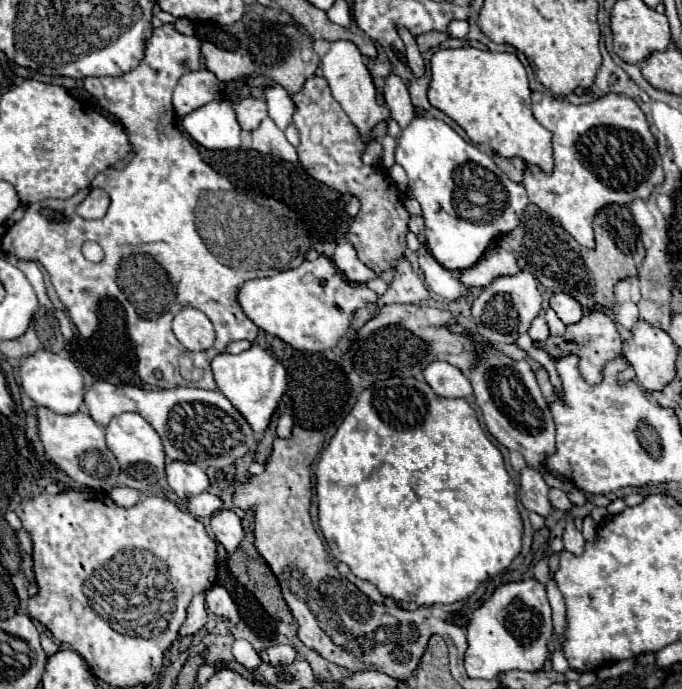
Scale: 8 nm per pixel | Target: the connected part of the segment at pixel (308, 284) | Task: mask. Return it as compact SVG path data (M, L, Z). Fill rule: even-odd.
M328 257L304 261L296 269L276 273L266 279L246 281L238 289L238 303L244 313L266 333L272 333L298 351L324 351L350 329L352 317L368 303L376 303L378 295L360 283L350 283Z

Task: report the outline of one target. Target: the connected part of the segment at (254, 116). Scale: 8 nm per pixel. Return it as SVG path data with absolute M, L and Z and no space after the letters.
M253 97L238 98L232 102L234 111L236 111L236 119L242 127L242 131L252 133L260 121L268 116L267 105L265 101Z

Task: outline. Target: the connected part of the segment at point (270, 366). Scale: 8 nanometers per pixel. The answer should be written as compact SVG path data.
M254 345L252 349L232 355L232 353L222 353L214 357L212 361L212 371L218 389L230 399L230 403L244 415L244 419L250 423L254 433L262 435L266 427L270 425L270 417L276 411L282 395L286 393L286 367L272 357L266 349L260 345Z

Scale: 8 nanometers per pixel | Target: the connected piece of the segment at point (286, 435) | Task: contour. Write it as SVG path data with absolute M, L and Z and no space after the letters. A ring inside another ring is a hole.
M286 413L280 415L280 419L278 419L278 429L276 429L278 437L282 437L282 439L290 439L290 435L292 435L292 427L294 427L292 417L286 415Z

